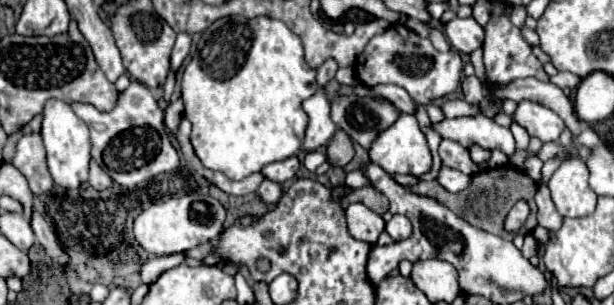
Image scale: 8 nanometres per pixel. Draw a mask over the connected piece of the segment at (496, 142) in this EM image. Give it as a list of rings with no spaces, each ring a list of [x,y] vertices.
[[[484,114],[466,116],[466,118],[446,118],[440,124],[434,124],[434,128],[442,134],[442,138],[454,140],[462,146],[480,144],[488,150],[502,150],[504,154],[514,154],[514,136],[508,128],[498,126],[492,118]]]

